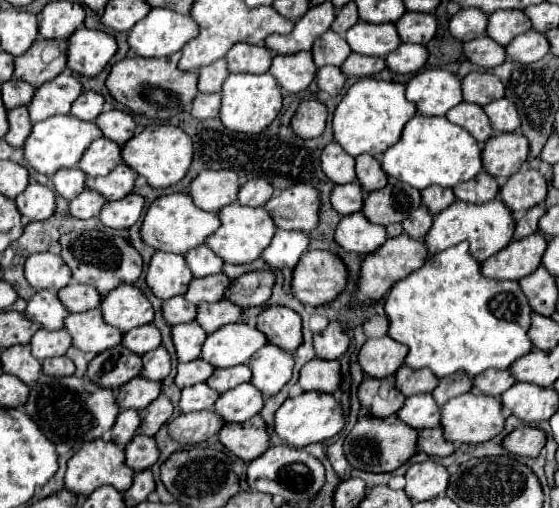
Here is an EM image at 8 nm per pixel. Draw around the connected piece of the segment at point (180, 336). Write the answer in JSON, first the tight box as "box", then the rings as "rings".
{"box":[171,323,205,363],"rings":[[[181,323],[181,325],[173,325],[171,327],[171,337],[177,349],[177,359],[179,363],[185,361],[193,361],[199,357],[201,353],[201,345],[205,341],[205,331],[195,323]]]}

